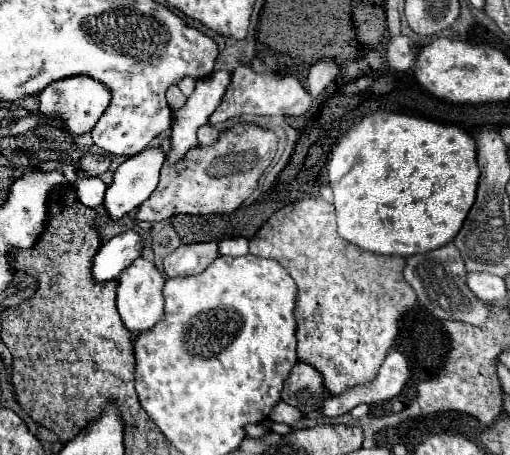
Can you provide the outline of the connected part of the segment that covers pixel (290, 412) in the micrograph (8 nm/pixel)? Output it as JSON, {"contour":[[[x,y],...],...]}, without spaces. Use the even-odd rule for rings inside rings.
{"contour":[[[283,401],[279,402],[271,411],[269,419],[277,423],[292,426],[302,417],[299,410]]]}

